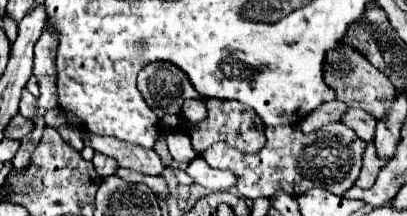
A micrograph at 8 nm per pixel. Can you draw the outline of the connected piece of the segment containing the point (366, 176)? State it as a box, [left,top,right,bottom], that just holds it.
[355,143,389,189]

